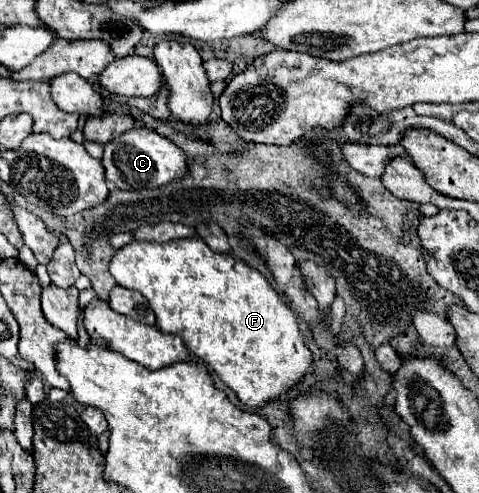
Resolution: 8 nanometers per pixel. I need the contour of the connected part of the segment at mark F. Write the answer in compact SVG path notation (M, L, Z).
M182 238L164 244L152 240L132 240L114 252L110 260L110 274L118 286L138 290L156 314L156 326L162 332L180 336L190 352L202 358L246 406L264 406L266 402L276 400L312 366L312 354L298 330L296 316L280 300L268 280L242 260L234 260L230 254L212 252L202 238Z

